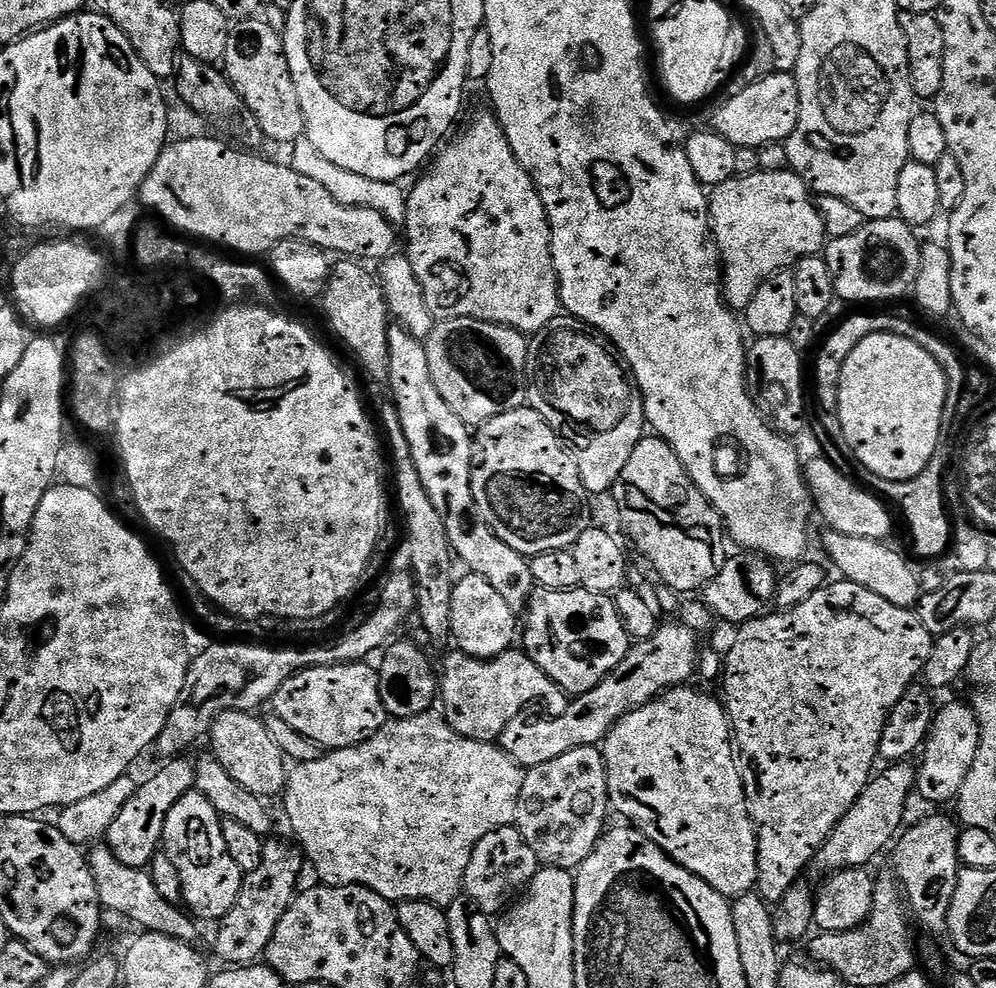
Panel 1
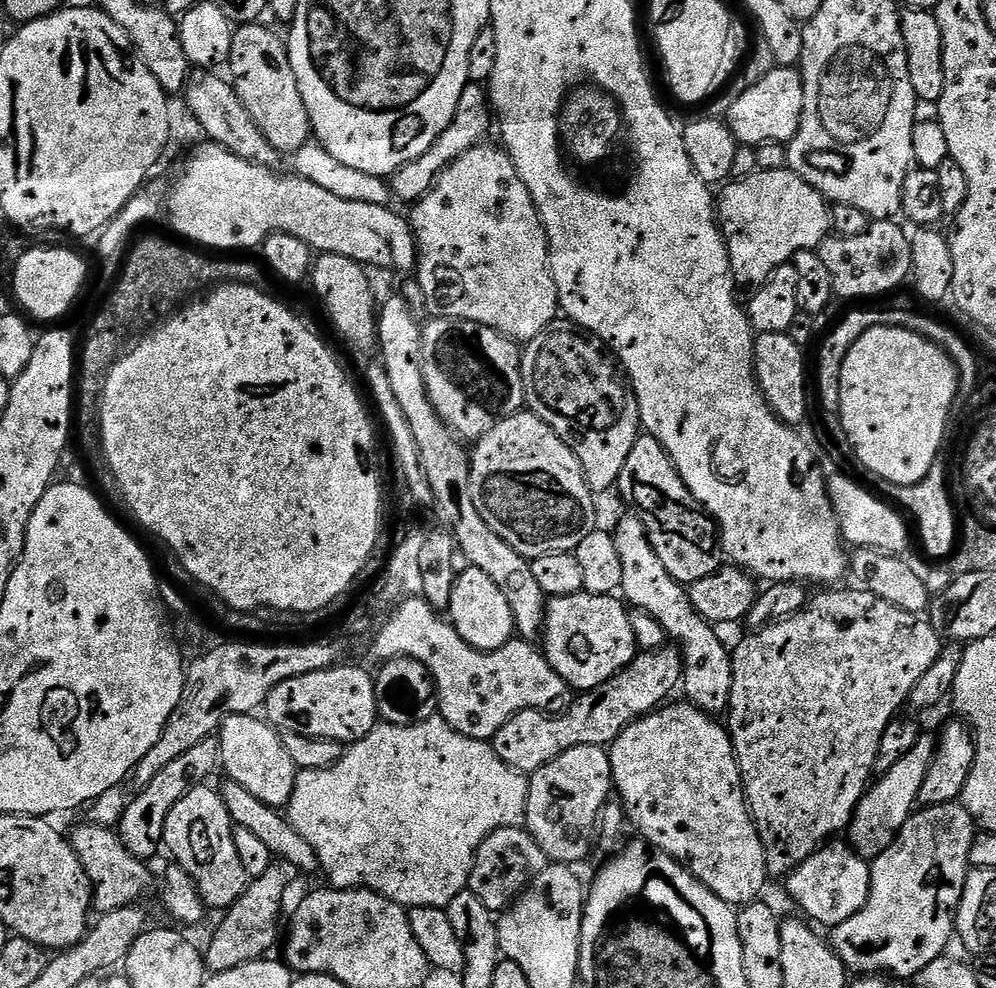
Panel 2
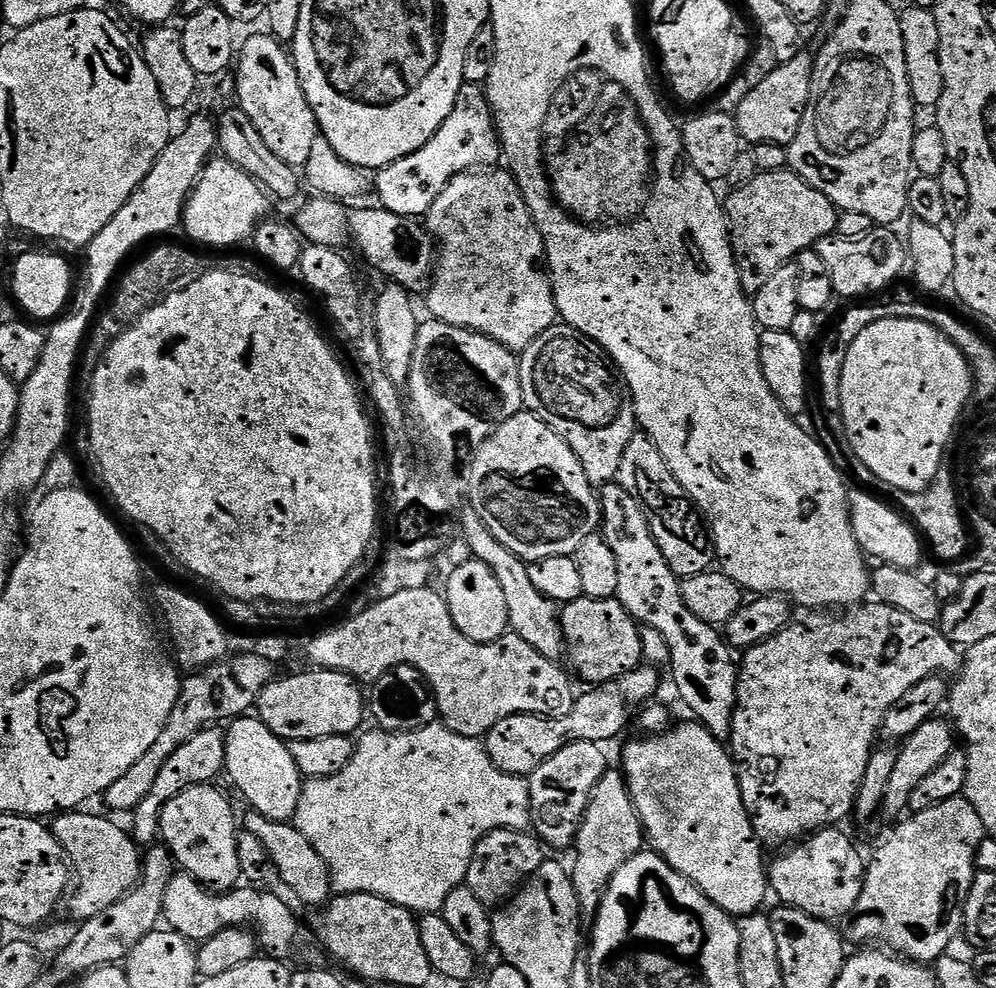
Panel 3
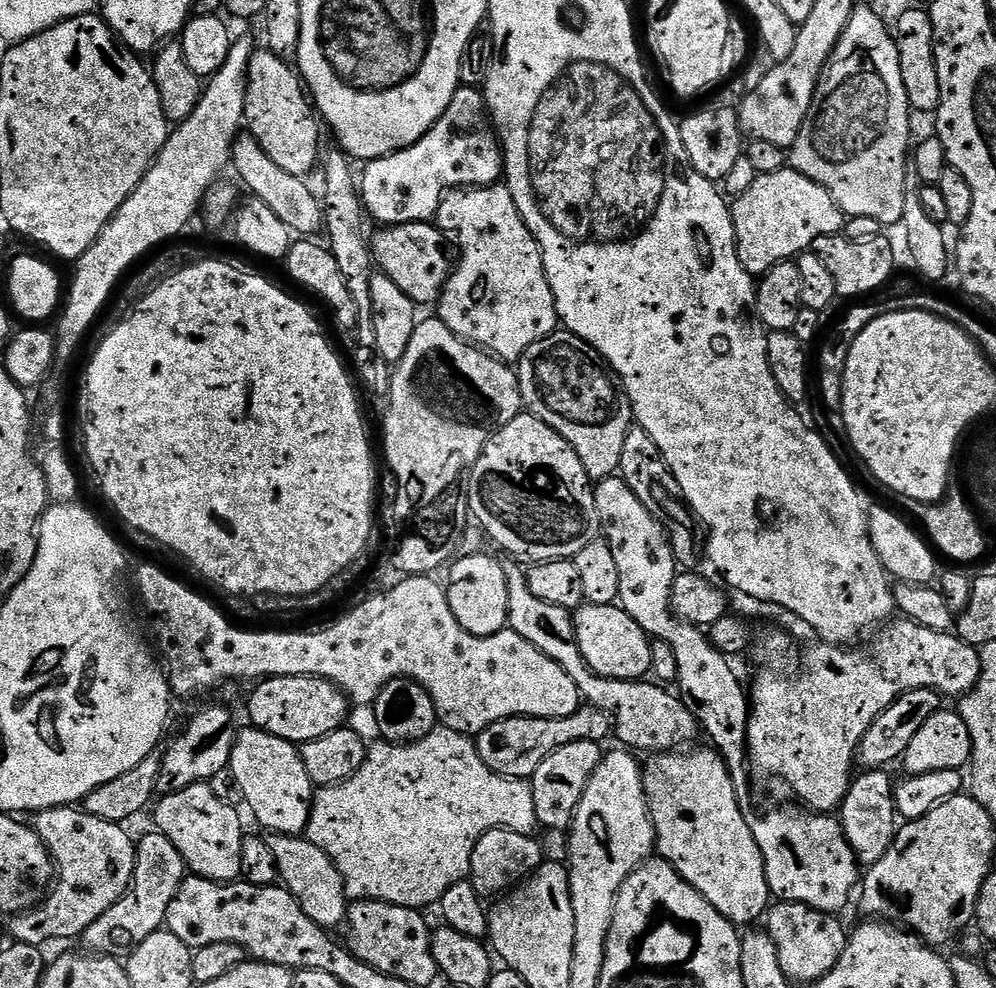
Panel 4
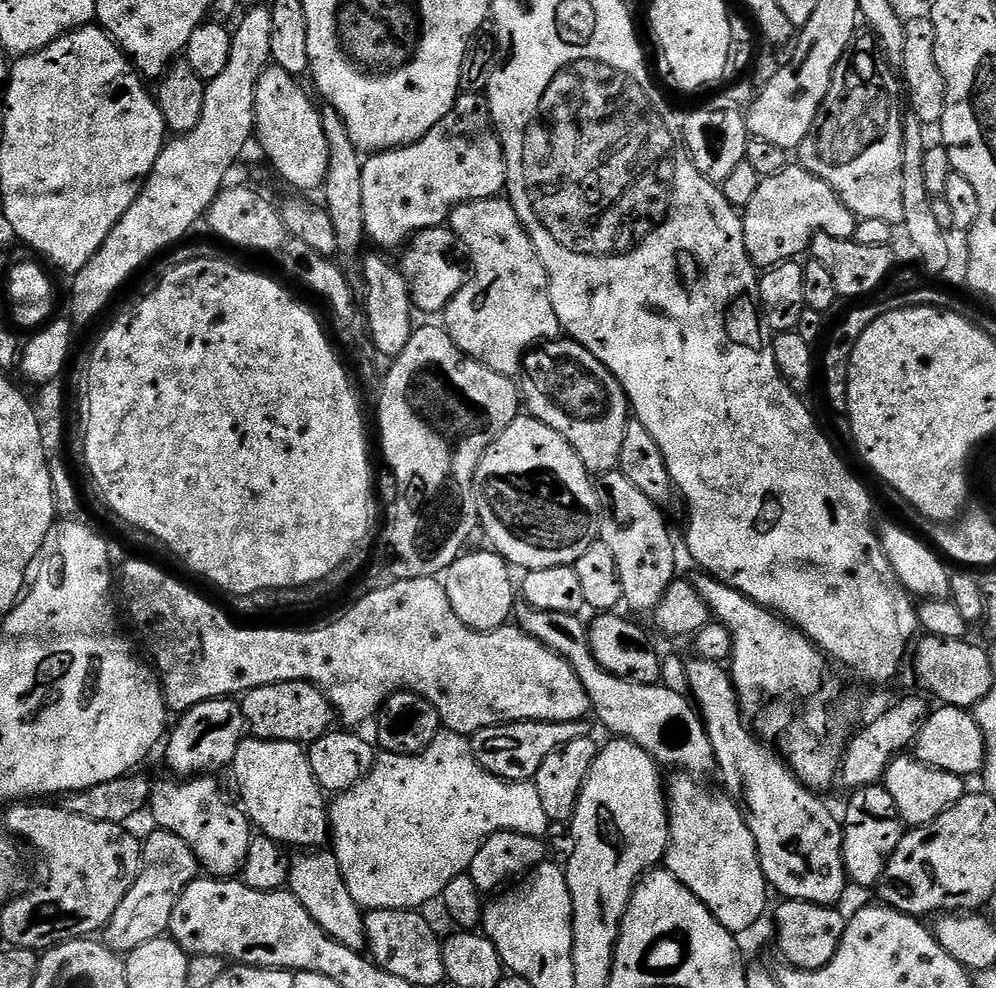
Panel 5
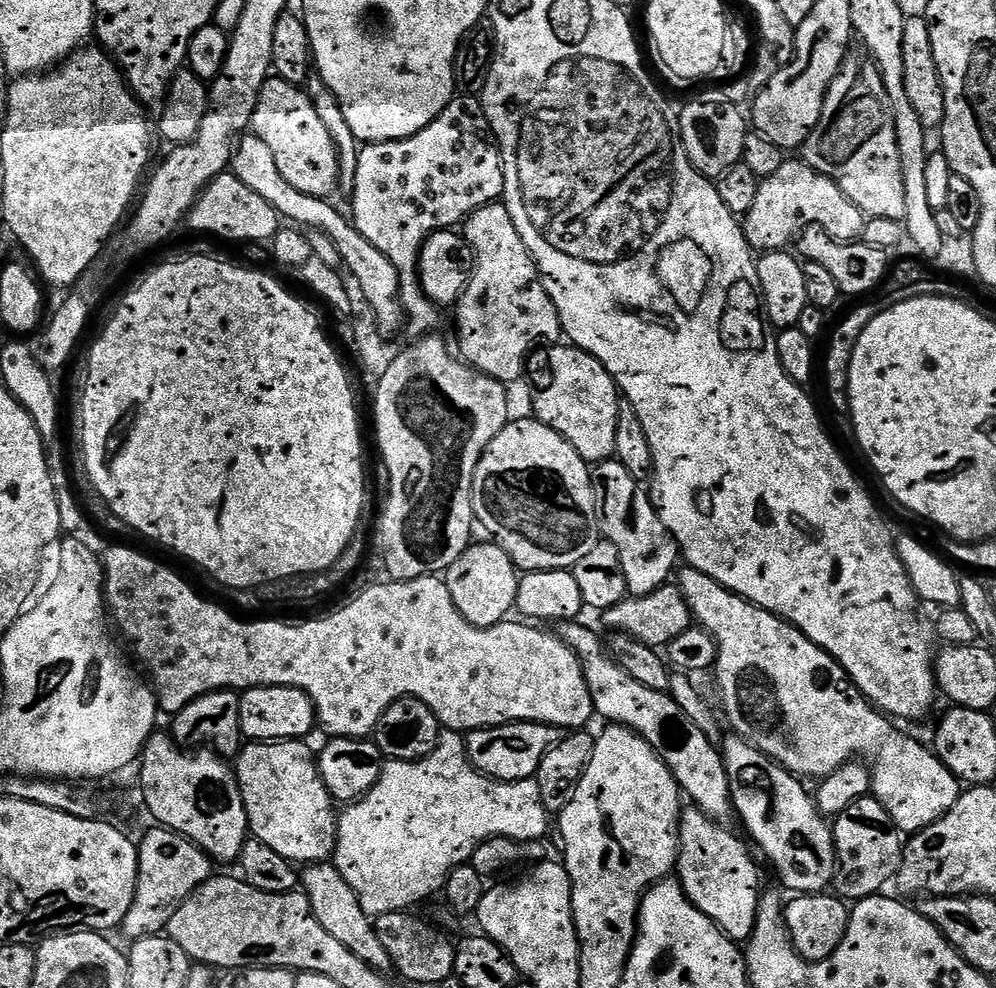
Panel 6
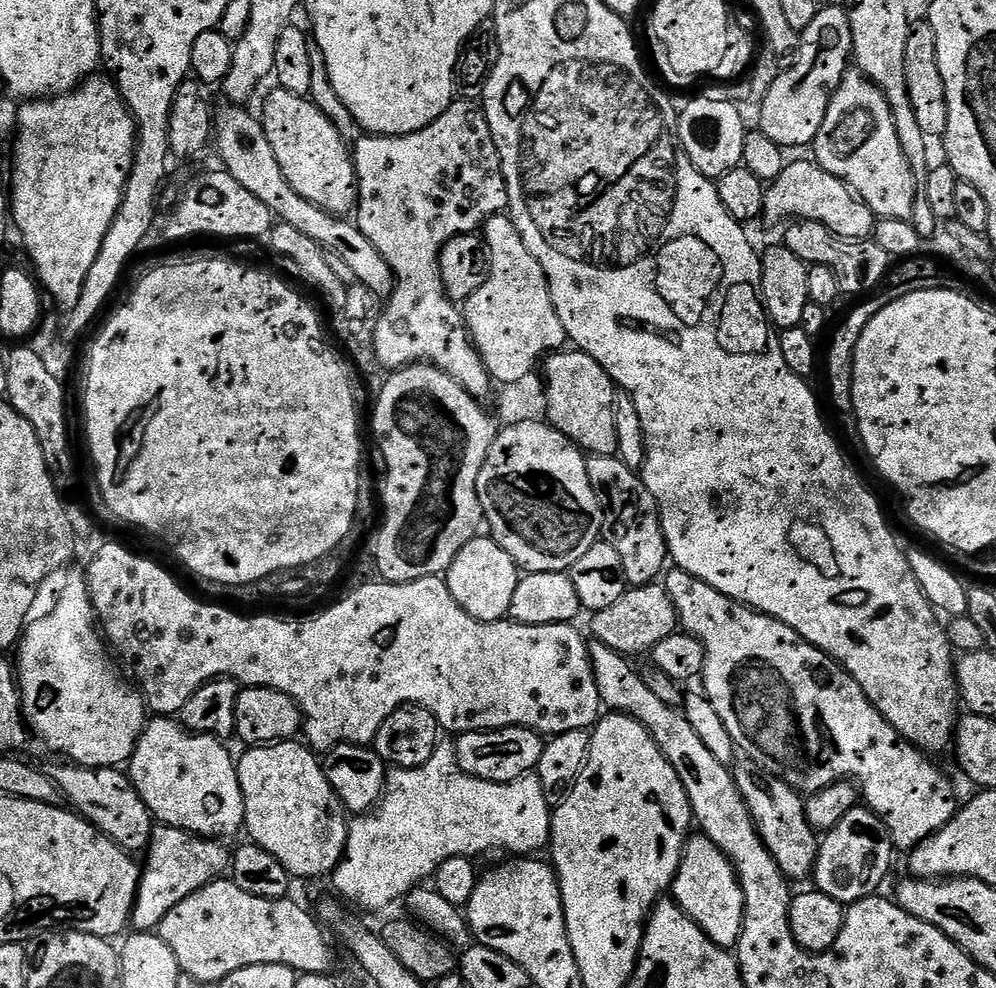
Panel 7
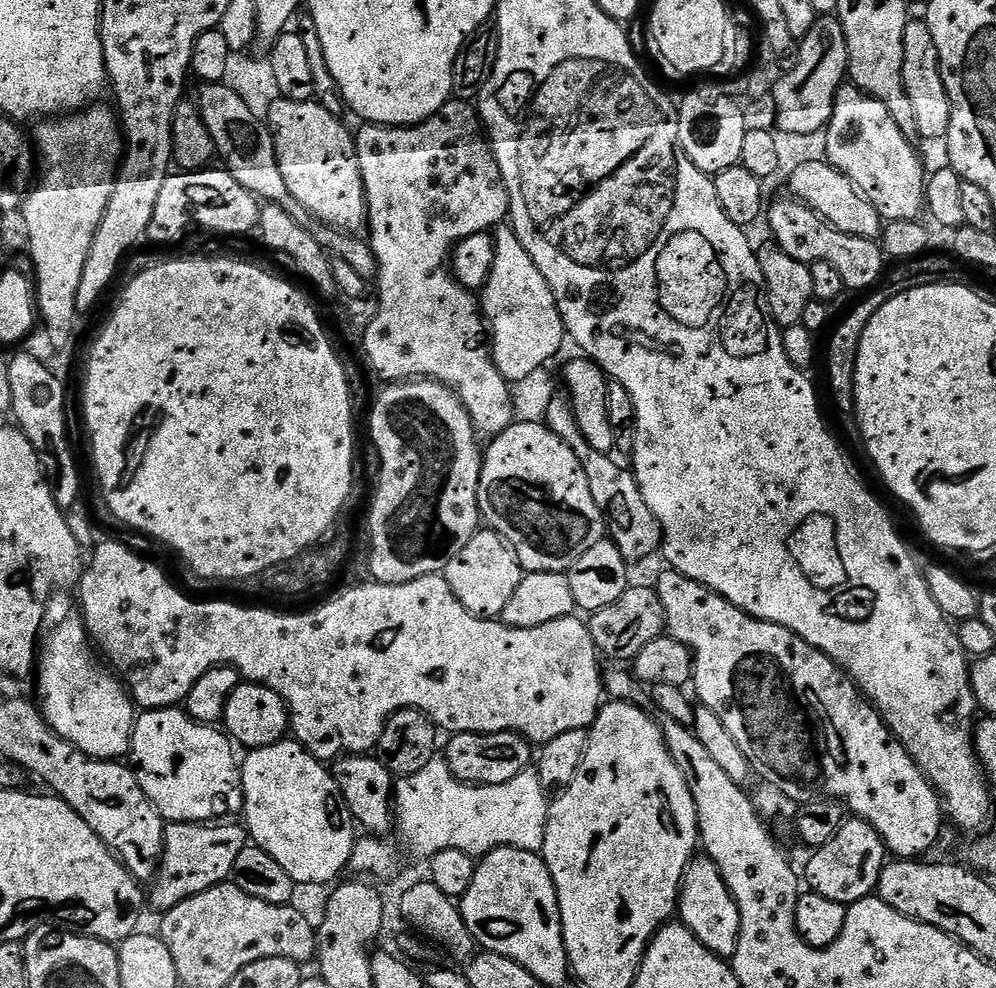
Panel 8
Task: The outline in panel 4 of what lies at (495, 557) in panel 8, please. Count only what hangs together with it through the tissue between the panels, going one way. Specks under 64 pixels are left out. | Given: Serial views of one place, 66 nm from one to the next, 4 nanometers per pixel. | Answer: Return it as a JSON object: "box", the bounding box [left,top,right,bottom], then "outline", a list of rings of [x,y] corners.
{"box":[446,556,508,636],"outline":[[[464,556],[461,560],[453,559],[451,568],[452,573],[446,579],[446,591],[450,610],[454,610],[454,618],[458,618],[462,630],[475,636],[489,636],[505,631],[508,611],[503,563],[492,556]]]}

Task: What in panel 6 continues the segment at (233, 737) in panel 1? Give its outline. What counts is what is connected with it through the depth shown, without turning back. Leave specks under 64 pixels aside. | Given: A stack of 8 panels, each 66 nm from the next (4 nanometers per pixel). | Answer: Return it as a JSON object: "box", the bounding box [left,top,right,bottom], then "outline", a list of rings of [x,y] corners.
{"box":[234,740,340,866],"outline":[[[304,740],[248,742],[234,760],[251,835],[296,866],[331,861],[340,825],[337,805],[316,769],[317,757],[306,745]]]}

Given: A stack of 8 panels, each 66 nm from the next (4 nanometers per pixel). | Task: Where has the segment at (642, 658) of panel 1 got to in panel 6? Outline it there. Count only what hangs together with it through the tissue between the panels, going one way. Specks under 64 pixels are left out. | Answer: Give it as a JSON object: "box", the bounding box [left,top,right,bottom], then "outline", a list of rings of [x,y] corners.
{"box":[466,720,562,780],"outline":[[[522,720],[519,724],[503,724],[497,728],[479,728],[466,736],[468,760],[472,767],[491,780],[531,780],[535,777],[542,758],[562,738],[559,728],[551,724],[531,724]]]}

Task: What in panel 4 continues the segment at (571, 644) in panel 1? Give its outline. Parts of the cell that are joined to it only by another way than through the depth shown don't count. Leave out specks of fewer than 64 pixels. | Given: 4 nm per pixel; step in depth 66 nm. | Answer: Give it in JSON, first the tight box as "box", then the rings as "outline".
{"box":[574,602,652,681],"outline":[[[585,602],[575,609],[574,619],[576,621],[576,637],[578,638],[578,646],[582,650],[582,658],[586,658],[586,662],[590,666],[590,670],[594,670],[594,674],[615,680],[643,681],[651,673],[652,640],[649,633],[644,632],[642,626],[638,626],[638,622],[634,622],[634,618],[630,618],[630,614],[626,614],[623,608],[616,604],[590,604]]]}

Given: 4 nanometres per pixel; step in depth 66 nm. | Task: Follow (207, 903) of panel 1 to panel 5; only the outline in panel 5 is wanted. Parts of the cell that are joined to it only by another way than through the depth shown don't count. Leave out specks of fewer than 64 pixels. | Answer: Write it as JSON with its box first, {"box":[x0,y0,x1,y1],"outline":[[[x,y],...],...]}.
{"box":[150,778,254,878],"outline":[[[184,778],[177,782],[175,779],[164,780],[153,783],[152,798],[150,801],[150,813],[156,819],[155,827],[165,832],[178,834],[186,846],[196,856],[196,863],[201,869],[204,868],[209,877],[212,878],[232,878],[243,869],[246,862],[246,854],[250,850],[250,842],[254,835],[253,825],[247,816],[244,815],[243,807],[235,803],[227,804],[220,797],[220,784],[216,778]]]}

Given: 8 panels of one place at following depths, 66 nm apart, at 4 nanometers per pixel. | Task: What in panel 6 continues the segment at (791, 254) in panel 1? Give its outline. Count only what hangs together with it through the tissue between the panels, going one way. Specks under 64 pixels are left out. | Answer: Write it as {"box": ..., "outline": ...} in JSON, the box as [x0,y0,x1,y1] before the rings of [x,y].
{"box":[742,159,866,253],"outline":[[[785,159],[782,170],[760,181],[758,198],[743,217],[742,227],[748,244],[757,253],[778,252],[787,249],[805,228],[820,224],[836,240],[856,242],[863,237],[866,217],[840,187],[803,159]]]}

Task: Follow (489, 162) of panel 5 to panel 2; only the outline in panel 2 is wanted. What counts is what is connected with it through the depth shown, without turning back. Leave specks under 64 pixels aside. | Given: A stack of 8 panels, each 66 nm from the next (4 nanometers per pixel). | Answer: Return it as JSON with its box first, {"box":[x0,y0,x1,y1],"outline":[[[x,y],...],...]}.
{"box":[390,82,494,202],"outline":[[[469,82],[462,90],[462,98],[458,98],[458,110],[454,114],[451,126],[443,132],[414,162],[402,166],[396,171],[395,176],[390,180],[390,192],[393,197],[407,202],[415,202],[423,198],[436,183],[437,176],[444,171],[448,165],[454,163],[462,154],[466,154],[470,149],[476,147],[485,139],[488,127],[493,127],[494,113],[490,107],[490,97],[485,85],[480,82]]]}

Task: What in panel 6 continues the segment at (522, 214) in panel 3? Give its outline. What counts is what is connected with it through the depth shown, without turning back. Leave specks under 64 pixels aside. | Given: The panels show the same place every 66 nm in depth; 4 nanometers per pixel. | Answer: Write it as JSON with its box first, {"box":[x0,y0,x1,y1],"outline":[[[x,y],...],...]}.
{"box":[454,203,562,386],"outline":[[[504,203],[487,204],[472,213],[462,225],[462,235],[476,251],[476,268],[472,271],[468,289],[460,295],[460,302],[454,308],[456,328],[460,331],[459,355],[477,372],[483,372],[502,385],[513,386],[525,379],[529,355],[537,345],[561,339],[562,329],[556,307],[544,288],[530,250],[526,250],[526,242],[522,242],[522,234],[518,234],[514,222],[510,222]]]}

